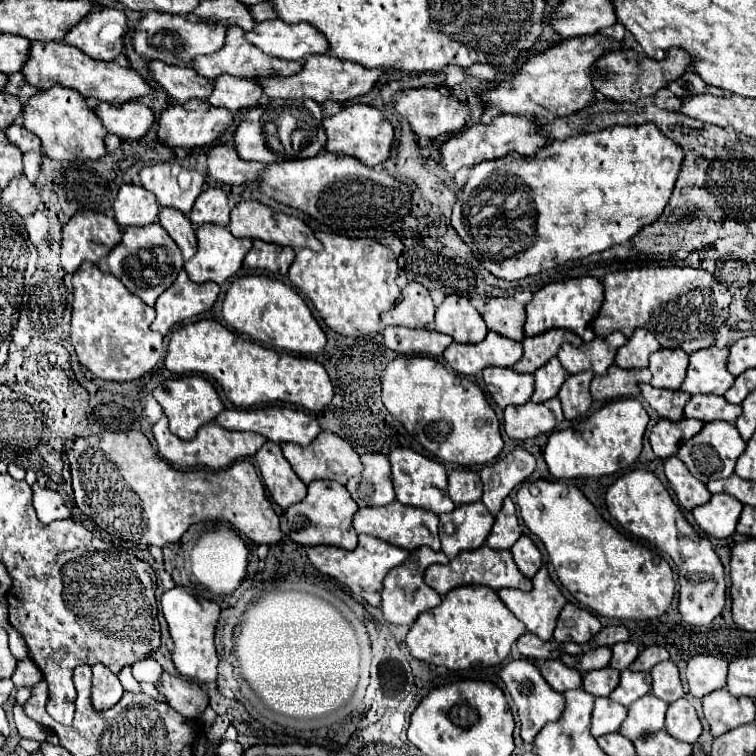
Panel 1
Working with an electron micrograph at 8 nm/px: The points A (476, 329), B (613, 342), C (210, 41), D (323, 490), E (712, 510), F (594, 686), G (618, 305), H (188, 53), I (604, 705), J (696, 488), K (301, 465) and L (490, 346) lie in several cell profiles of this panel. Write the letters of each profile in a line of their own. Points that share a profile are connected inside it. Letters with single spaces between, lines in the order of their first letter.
A
B
C H
D
E
F
G
I
J
K
L

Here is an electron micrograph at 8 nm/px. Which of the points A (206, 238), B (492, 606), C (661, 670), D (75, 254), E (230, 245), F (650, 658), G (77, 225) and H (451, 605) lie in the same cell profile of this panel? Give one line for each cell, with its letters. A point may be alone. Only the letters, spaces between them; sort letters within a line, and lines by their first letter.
A E
B H
C
D G
F

